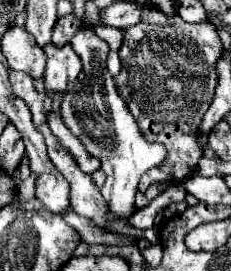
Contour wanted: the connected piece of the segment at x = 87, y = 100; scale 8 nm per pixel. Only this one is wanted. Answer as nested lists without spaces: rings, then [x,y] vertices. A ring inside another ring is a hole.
[[[91,26],[83,28],[75,38],[71,40],[71,46],[77,50],[83,72],[85,72],[85,84],[79,84],[77,88],[69,90],[63,96],[61,102],[61,118],[65,126],[81,140],[89,156],[95,156],[101,160],[101,170],[107,174],[107,180],[101,188],[101,194],[107,204],[107,224],[115,220],[125,220],[135,212],[135,192],[139,178],[153,166],[159,166],[165,156],[167,148],[163,144],[151,144],[143,138],[135,118],[131,116],[127,104],[117,94],[113,76],[107,72],[105,60],[109,46],[97,38]]]

